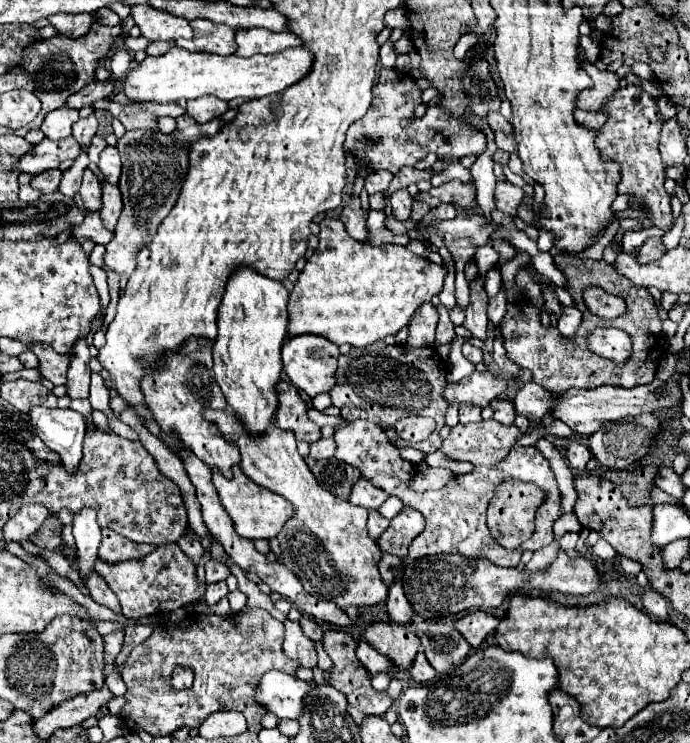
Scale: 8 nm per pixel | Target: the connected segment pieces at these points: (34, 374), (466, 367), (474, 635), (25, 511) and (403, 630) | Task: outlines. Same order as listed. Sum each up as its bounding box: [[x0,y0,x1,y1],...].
[[1,369,42,382],[446,337,476,381],[454,611,498,649],[4,505,48,543],[362,623,420,669]]

